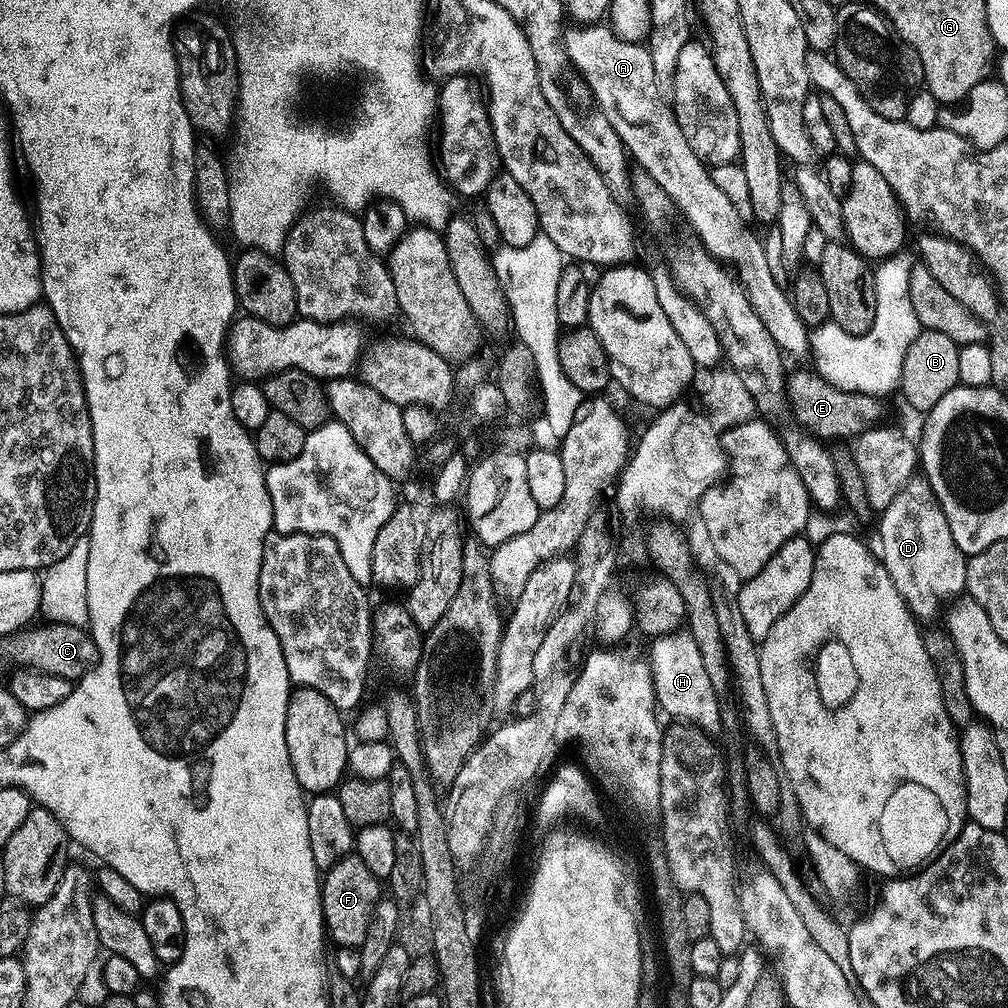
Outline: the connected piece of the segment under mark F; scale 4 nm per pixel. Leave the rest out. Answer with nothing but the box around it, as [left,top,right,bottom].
[320,854,382,948]

